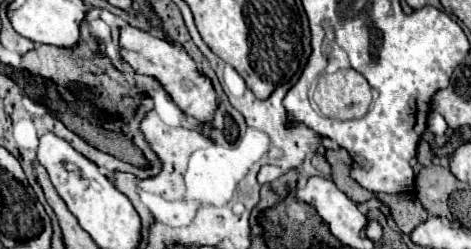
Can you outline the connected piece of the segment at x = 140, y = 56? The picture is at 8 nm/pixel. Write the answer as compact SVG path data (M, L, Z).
M122 25L120 27L120 51L124 59L144 75L152 75L154 79L160 81L164 91L170 93L172 101L188 115L194 117L196 121L206 121L212 125L214 121L214 111L218 109L216 105L216 93L210 83L210 79L204 75L204 71L198 67L198 63L188 55L188 51L162 35L154 35L148 31L142 31L132 25Z

